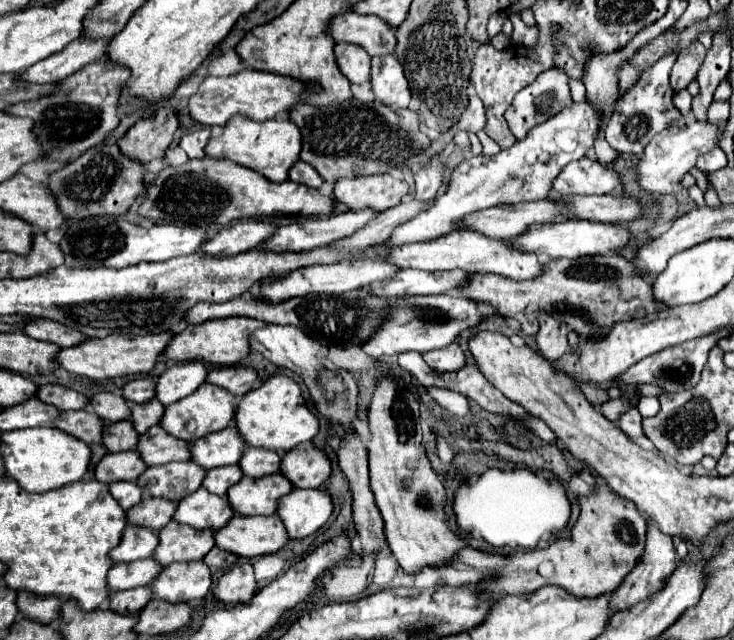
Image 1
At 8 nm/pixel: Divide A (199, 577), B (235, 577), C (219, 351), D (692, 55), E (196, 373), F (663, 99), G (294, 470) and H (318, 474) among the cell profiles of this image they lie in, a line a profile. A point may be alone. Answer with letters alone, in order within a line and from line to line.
A
B
C
D
E
F
G H

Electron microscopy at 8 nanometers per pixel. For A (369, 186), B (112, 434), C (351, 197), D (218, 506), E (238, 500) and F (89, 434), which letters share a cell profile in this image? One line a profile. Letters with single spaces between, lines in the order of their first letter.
A C
B
D
E
F

